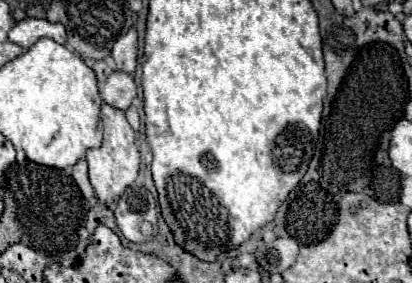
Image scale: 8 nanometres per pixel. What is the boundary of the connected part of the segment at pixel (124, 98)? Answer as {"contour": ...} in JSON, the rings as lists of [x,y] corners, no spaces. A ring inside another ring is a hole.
{"contour":[[[114,72],[108,76],[106,86],[102,90],[102,98],[106,104],[126,112],[132,104],[132,100],[136,98],[136,84],[134,78],[122,72]]]}

